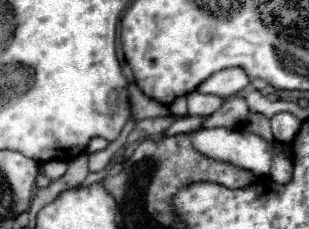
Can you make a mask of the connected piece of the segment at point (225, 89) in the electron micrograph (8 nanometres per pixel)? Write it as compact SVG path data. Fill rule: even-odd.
M228 67L228 69L214 73L212 77L208 77L204 83L200 83L196 87L196 91L226 99L226 97L240 93L248 83L250 83L250 77L246 75L246 71L242 67Z

